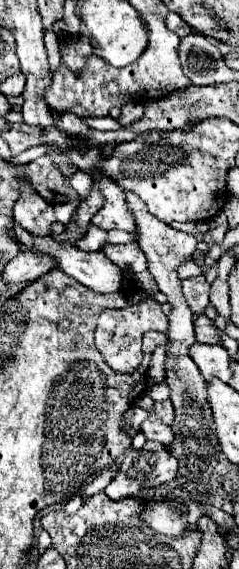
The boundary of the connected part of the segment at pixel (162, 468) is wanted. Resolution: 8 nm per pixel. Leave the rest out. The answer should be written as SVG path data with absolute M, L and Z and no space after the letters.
M147 441L143 449L129 449L121 457L121 469L105 487L105 493L109 499L123 499L169 483L177 475L177 463L167 445Z

